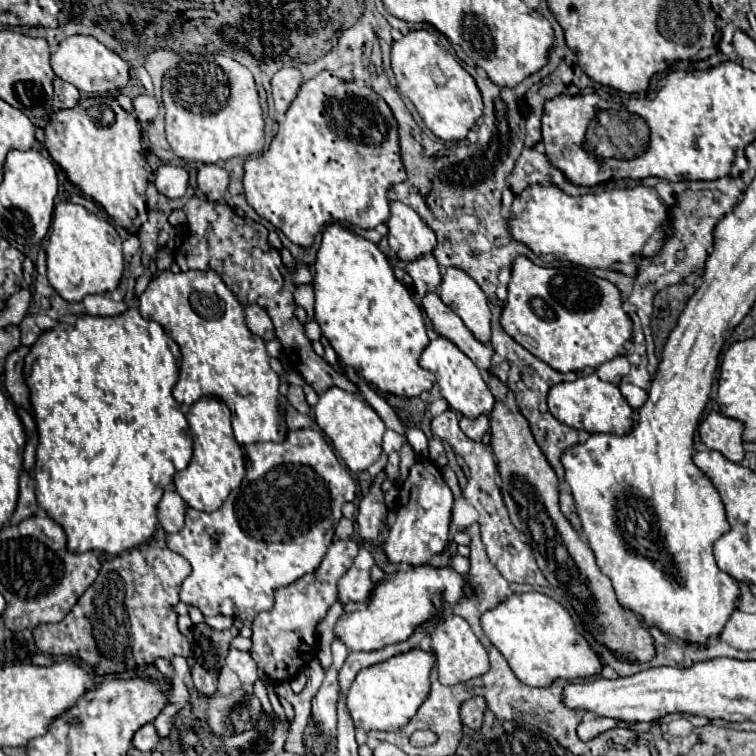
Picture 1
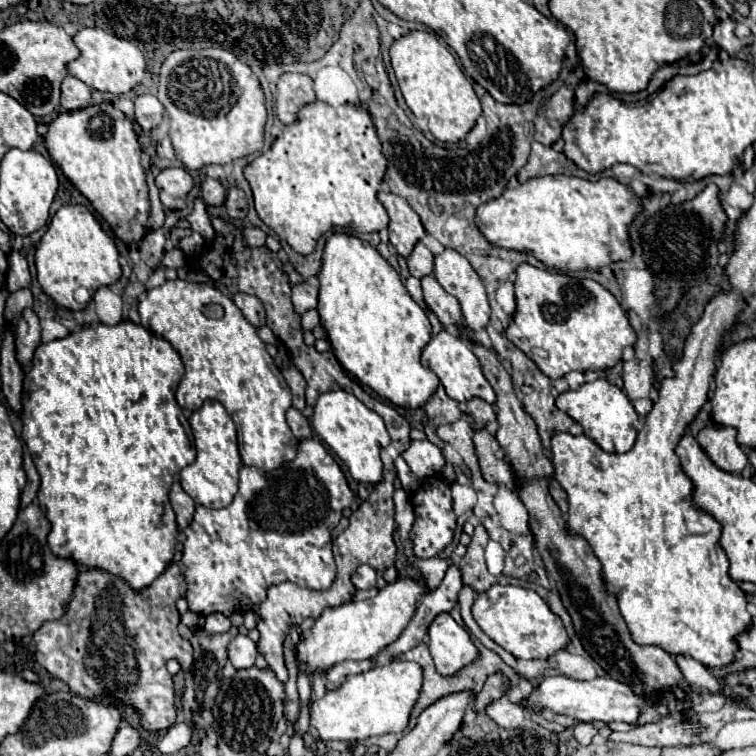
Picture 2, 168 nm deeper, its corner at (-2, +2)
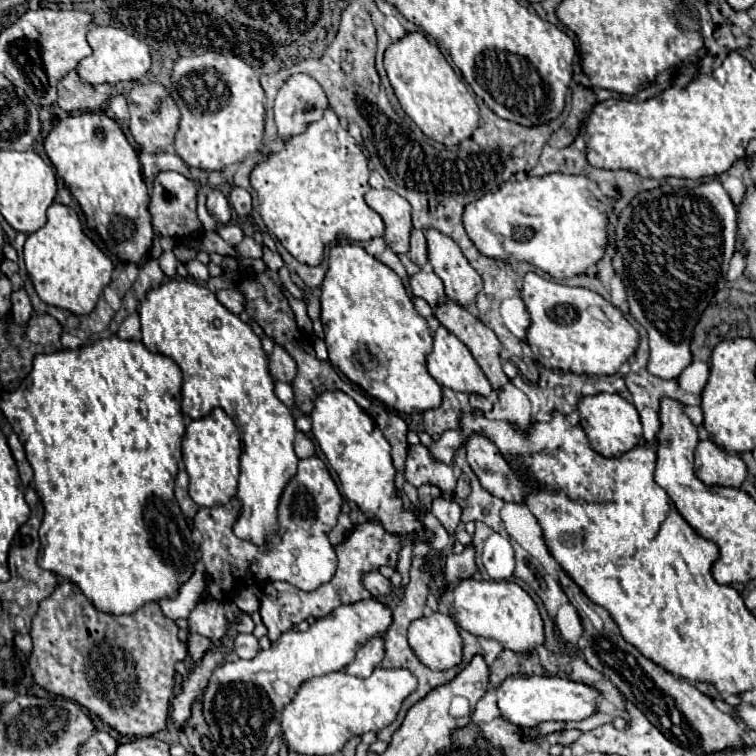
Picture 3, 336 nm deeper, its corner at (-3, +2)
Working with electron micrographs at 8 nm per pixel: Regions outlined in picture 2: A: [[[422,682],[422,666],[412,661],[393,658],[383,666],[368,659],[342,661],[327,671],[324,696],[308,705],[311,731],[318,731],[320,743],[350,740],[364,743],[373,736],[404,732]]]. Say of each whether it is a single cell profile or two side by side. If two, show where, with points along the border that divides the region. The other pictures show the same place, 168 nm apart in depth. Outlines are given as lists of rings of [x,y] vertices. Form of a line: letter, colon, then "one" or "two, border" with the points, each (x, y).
A: two, border (373, 663), (367, 670), (349, 675), (338, 686), (327, 690)

